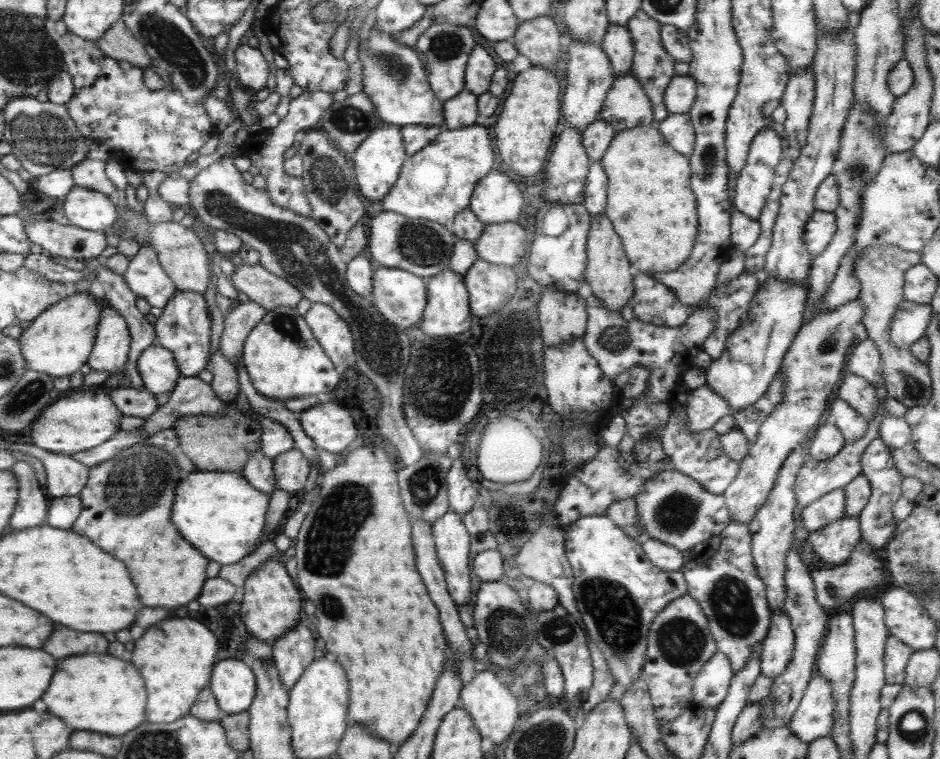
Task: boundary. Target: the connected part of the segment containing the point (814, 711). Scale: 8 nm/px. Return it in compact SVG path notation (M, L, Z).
M815 672L788 725L797 737L811 743L816 738L832 737L834 722L836 701L832 697L832 681Z

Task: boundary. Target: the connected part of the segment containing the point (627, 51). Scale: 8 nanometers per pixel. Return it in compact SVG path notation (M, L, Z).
M609 23L601 47L606 56L610 57L615 76L625 74L632 68L634 45L627 25Z

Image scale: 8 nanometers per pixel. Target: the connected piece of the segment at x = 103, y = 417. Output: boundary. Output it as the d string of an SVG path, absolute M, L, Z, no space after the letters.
M82 387L70 396L58 397L55 403L46 407L43 415L32 422L30 438L36 447L70 456L110 440L119 431L122 418L120 409L104 389Z

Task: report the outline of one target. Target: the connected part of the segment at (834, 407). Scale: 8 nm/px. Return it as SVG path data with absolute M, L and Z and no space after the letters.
M840 397L830 398L829 402L831 422L840 429L845 443L862 439L868 429L867 421Z

